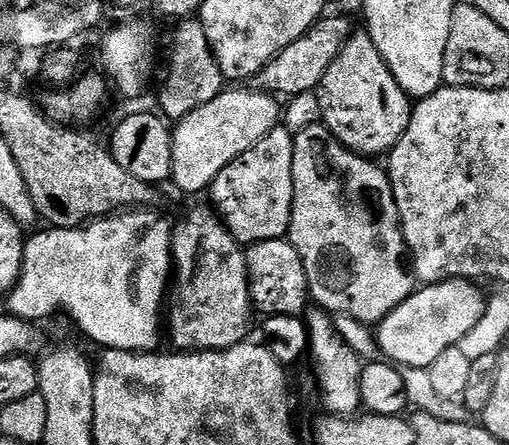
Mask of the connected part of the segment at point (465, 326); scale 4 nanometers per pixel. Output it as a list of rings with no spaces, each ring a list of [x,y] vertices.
[[[462,279],[440,281],[437,285],[425,285],[418,288],[412,297],[408,297],[403,303],[395,306],[382,319],[381,324],[376,326],[377,345],[386,353],[382,354],[398,367],[414,365],[421,371],[428,370],[429,365],[435,363],[435,359],[439,359],[439,355],[443,355],[443,351],[460,346],[463,335],[467,335],[467,331],[471,331],[471,327],[475,327],[475,323],[479,323],[485,310],[487,297],[484,292],[481,294],[481,289],[477,285],[480,284],[469,279]]]

